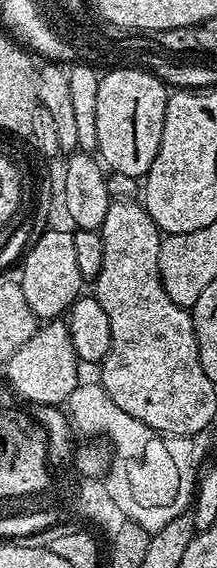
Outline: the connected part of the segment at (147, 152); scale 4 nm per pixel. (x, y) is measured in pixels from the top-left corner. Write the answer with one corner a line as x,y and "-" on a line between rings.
141,67
129,68
110,68
110,73
105,73
98,83
98,106
95,110
98,127
96,152
112,172
141,179
148,173
159,151
169,93
166,83
156,72
146,71

